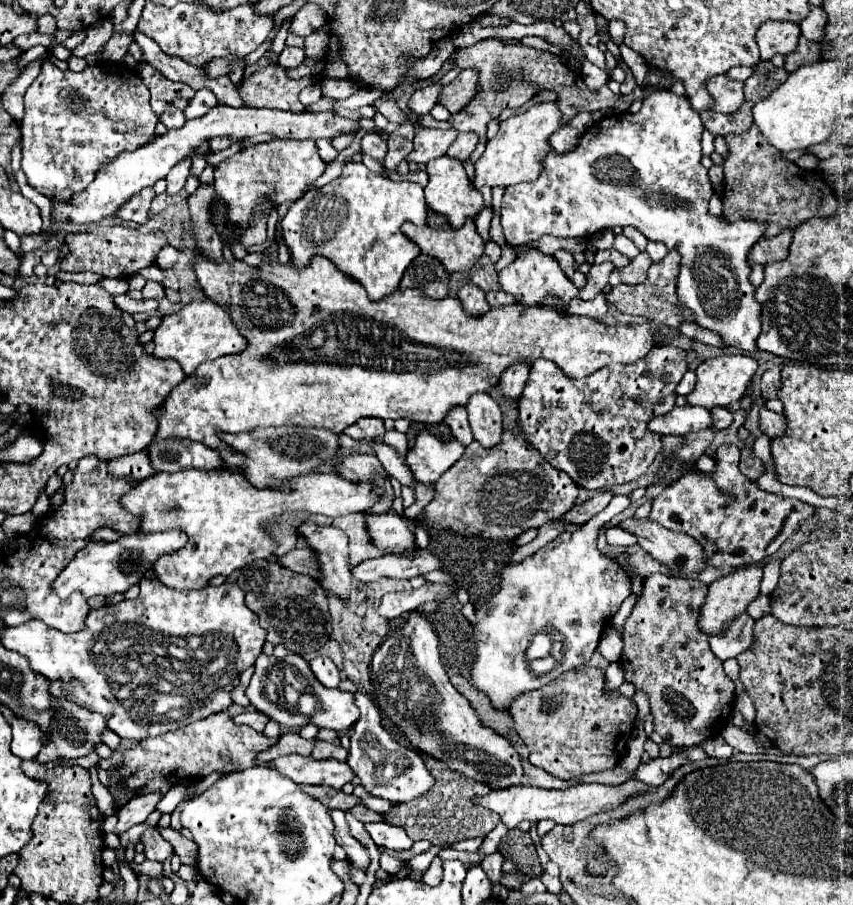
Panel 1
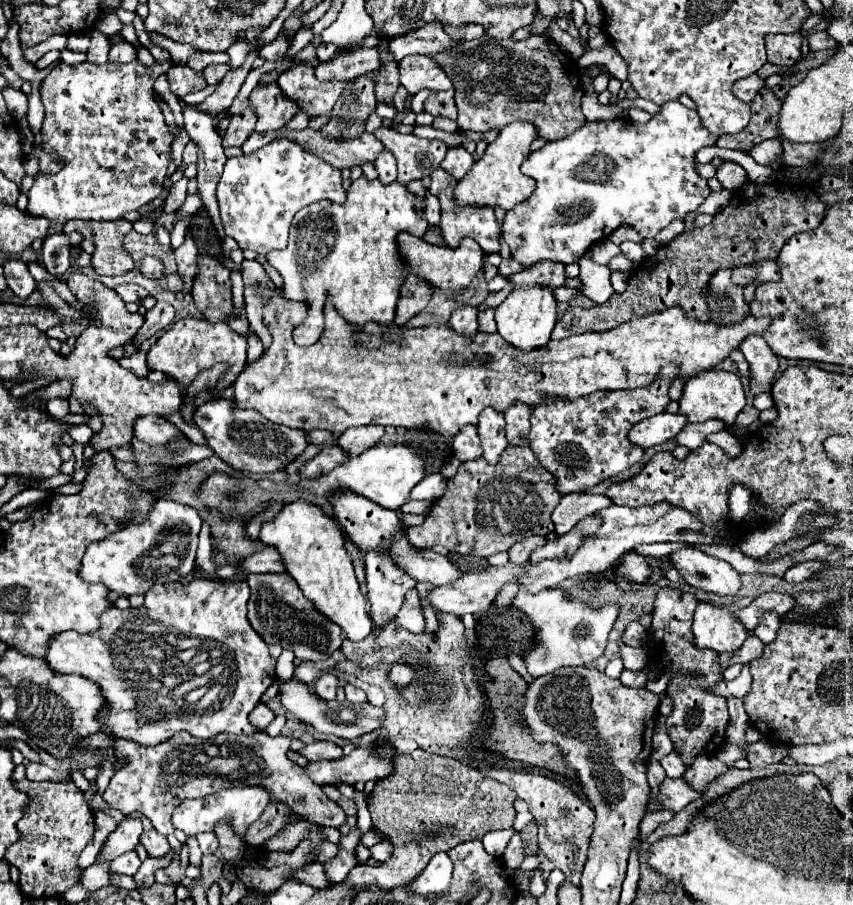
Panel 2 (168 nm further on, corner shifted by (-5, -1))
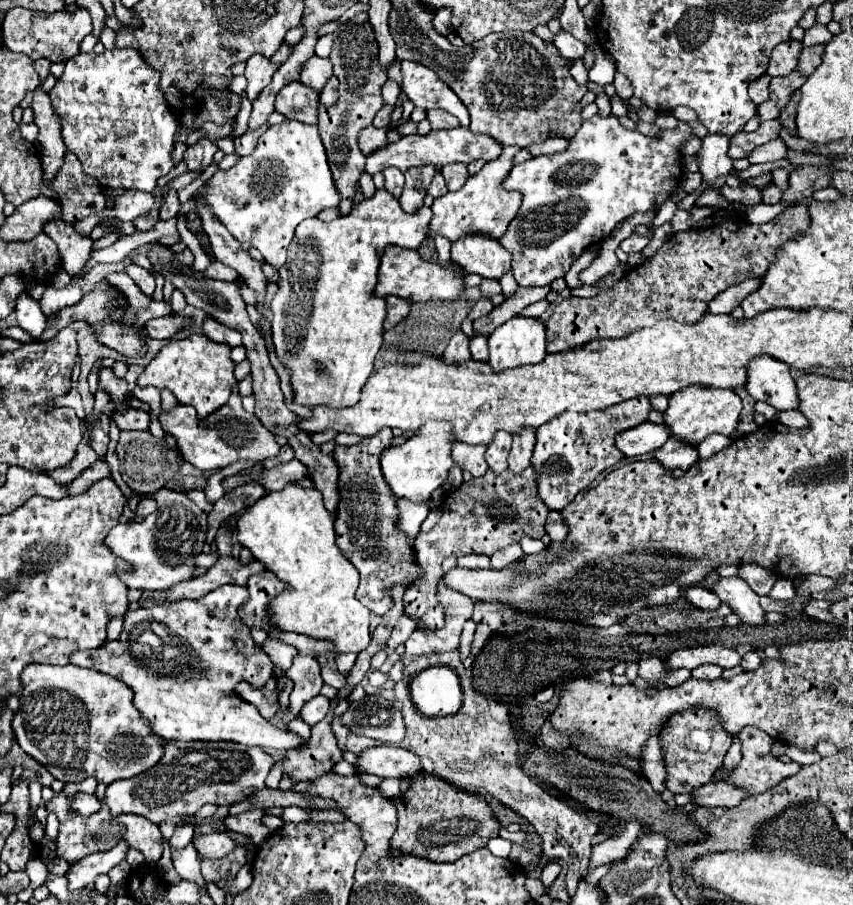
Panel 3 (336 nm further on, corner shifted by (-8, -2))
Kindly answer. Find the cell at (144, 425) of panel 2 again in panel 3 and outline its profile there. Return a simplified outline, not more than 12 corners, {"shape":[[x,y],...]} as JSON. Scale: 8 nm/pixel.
{"shape":[[130,409],[122,415],[112,415],[120,429],[146,431],[150,413]]}

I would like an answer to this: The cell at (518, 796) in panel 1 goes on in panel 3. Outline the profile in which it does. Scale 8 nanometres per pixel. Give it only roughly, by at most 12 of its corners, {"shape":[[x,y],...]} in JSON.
{"shape":[[710,781],[696,787],[692,803],[734,807],[746,793],[732,783]]}

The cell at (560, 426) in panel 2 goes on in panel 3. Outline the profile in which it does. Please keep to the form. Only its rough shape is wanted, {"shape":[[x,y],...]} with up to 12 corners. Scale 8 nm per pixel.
{"shape":[[650,399],[536,427],[538,495],[562,511],[624,459]]}

